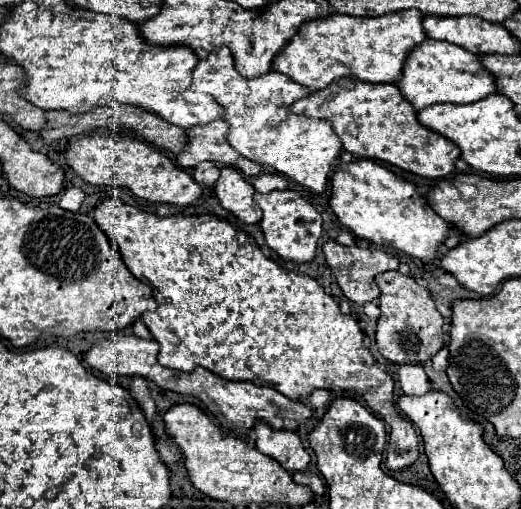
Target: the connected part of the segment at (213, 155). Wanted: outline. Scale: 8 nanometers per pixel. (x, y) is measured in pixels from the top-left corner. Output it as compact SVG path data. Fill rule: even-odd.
M217 119L209 125L195 125L187 129L189 143L181 155L177 155L177 163L181 167L195 167L201 161L213 161L221 165L231 165L245 175L257 177L263 173L263 167L247 157L239 155L225 139L227 121Z

